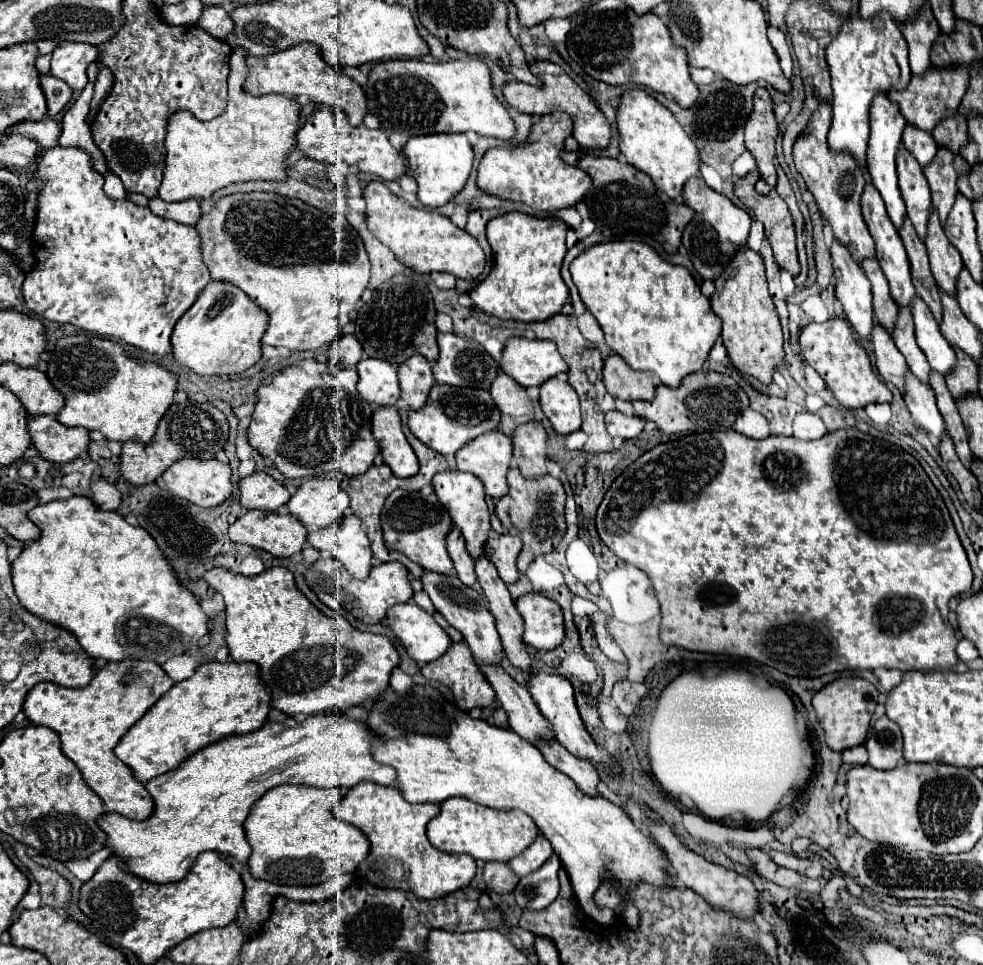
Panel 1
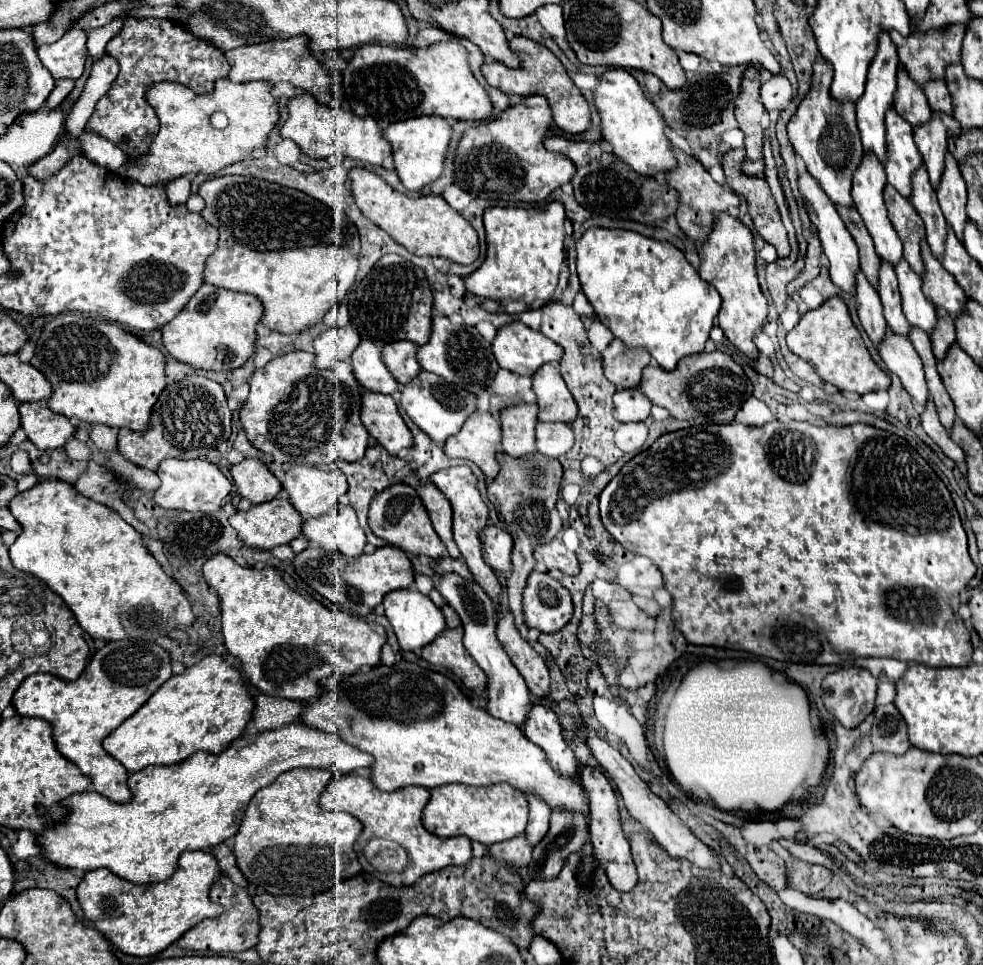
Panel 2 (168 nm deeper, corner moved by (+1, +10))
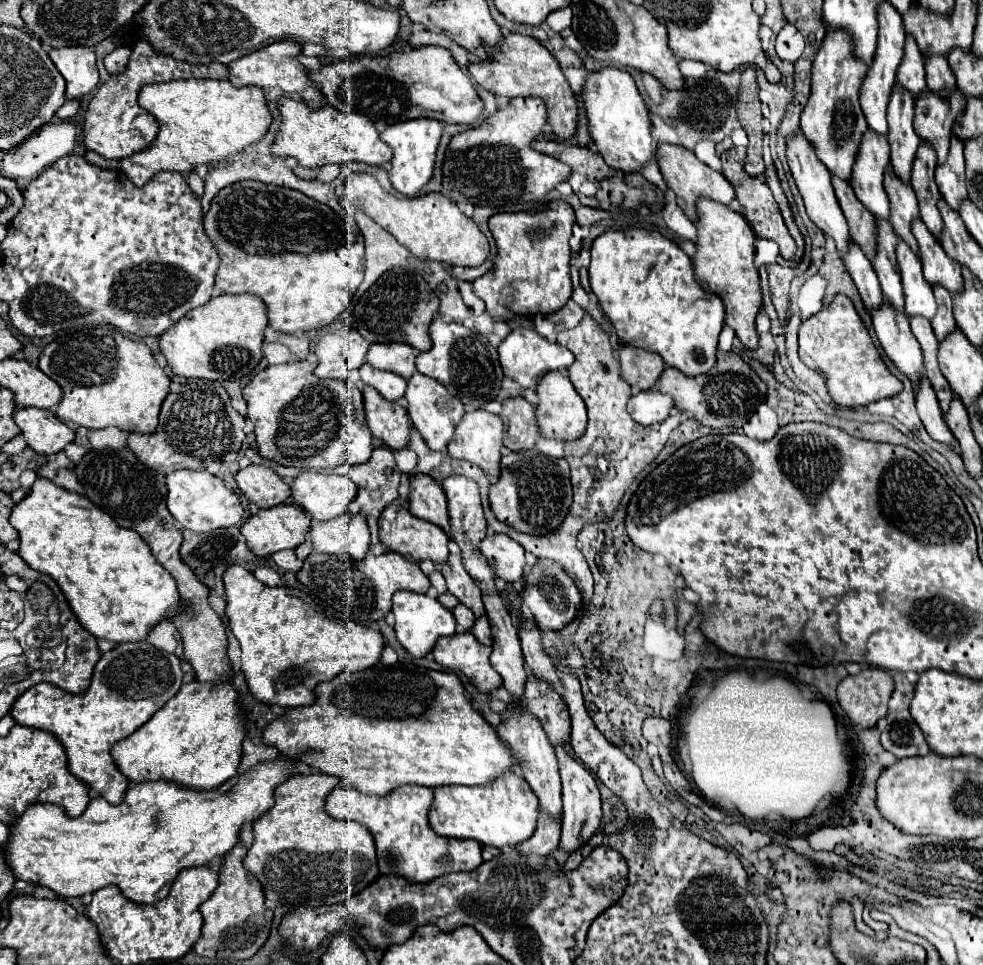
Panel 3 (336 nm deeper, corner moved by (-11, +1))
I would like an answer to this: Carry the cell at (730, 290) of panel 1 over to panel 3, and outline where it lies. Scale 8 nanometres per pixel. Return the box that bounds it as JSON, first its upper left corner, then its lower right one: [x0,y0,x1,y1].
[692,199,762,351]

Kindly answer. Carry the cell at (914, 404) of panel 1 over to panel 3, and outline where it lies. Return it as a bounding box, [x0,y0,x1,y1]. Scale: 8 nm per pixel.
[872,307,924,385]

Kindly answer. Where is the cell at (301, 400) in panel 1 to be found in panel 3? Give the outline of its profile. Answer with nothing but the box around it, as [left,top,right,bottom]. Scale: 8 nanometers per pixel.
[244,361,374,471]

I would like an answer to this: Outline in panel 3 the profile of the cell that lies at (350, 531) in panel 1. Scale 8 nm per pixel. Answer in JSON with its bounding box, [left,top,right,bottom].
[310,513,370,561]

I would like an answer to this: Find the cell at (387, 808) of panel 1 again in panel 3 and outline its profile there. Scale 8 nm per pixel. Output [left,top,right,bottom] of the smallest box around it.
[326,787,482,883]

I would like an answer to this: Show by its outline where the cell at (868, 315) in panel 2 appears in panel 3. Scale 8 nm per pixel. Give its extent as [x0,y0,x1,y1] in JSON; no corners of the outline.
[844,243,884,311]

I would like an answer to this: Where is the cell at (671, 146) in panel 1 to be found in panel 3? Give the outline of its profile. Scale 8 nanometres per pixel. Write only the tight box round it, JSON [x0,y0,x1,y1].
[582,67,656,171]

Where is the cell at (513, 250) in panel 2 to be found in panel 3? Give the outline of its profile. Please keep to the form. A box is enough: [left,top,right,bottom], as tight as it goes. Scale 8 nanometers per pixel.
[474,201,574,317]

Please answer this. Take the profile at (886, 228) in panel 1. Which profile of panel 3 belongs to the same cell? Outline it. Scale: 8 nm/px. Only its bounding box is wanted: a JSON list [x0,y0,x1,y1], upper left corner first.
[852,131,890,219]

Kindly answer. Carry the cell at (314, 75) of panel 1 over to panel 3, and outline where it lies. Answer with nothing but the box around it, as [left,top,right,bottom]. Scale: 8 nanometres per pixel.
[228,41,324,109]

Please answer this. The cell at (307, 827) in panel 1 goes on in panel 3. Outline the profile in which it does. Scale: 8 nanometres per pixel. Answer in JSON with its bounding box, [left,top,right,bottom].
[244,773,378,907]

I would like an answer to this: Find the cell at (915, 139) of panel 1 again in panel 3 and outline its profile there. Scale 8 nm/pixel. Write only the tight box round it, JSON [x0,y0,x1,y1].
[898,37,926,99]

